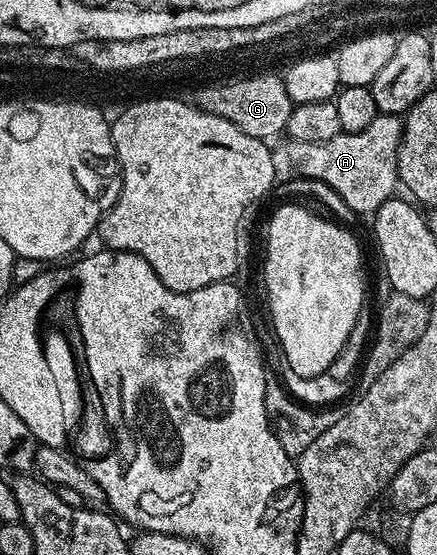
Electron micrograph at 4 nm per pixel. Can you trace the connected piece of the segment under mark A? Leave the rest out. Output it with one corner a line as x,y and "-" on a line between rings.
378,114
363,133
354,135
339,134
331,137
331,141
322,143
290,142
289,163
302,179
323,181
347,201
354,216
372,216
378,209
394,198
398,190
397,154
401,144
402,120
395,115

